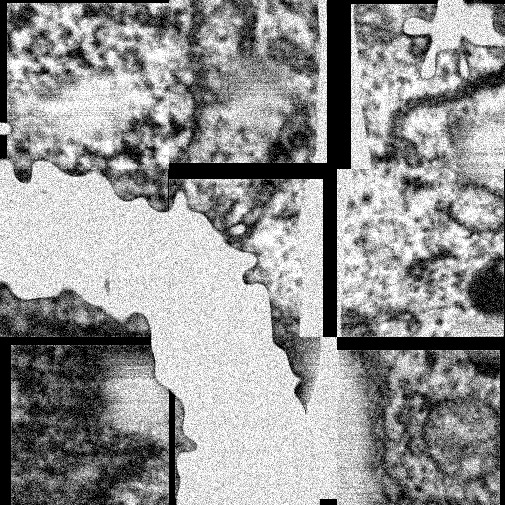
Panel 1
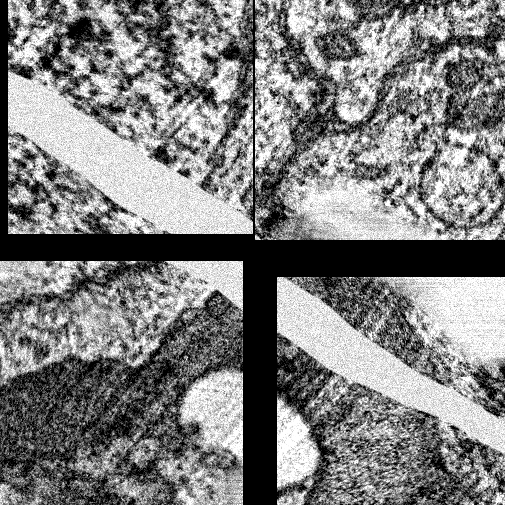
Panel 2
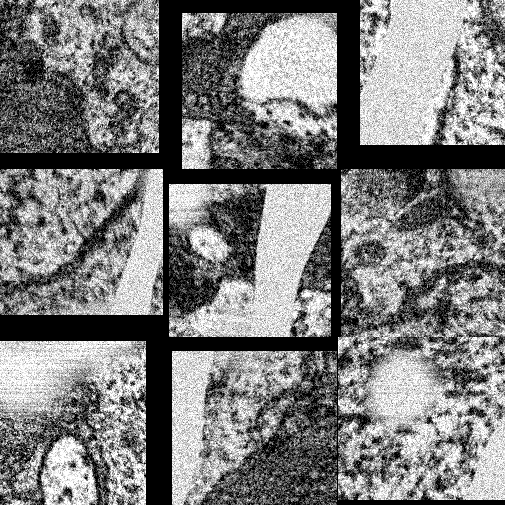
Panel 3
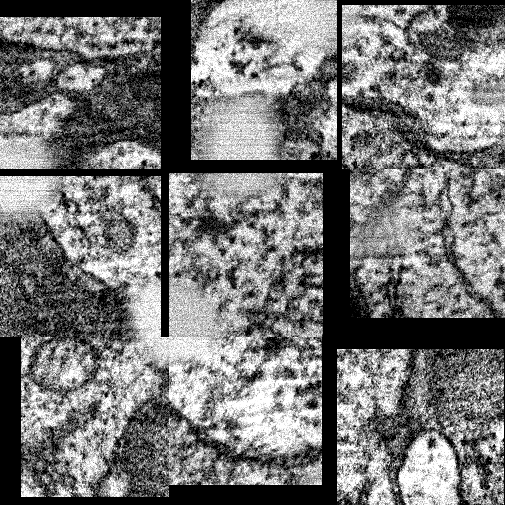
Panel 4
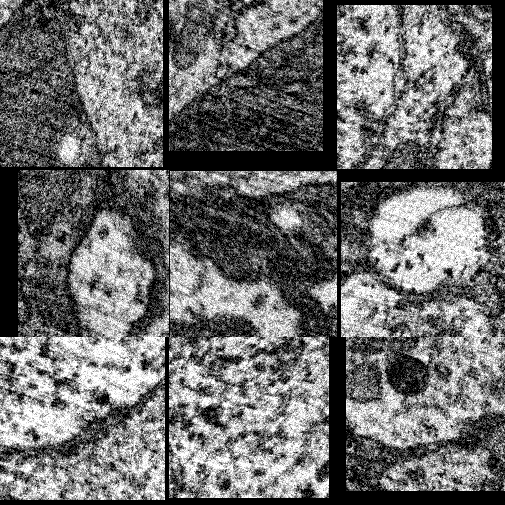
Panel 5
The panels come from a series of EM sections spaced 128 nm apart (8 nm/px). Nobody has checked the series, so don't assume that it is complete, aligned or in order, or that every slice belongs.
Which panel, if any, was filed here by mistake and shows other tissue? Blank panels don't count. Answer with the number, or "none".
none

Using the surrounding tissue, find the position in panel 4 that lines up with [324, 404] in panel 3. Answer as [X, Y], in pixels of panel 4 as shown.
[24, 220]

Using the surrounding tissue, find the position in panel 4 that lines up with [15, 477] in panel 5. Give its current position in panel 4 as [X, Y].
[312, 472]

